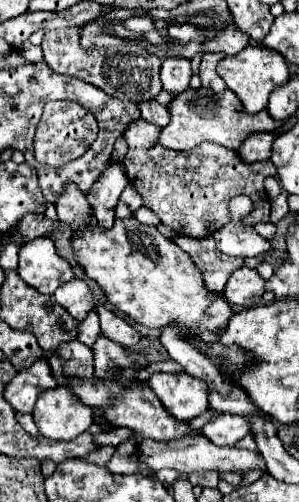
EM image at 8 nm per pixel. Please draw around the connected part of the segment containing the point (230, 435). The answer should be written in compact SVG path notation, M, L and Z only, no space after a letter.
M219 414L211 422L201 428L203 436L207 436L217 446L235 446L241 438L251 432L251 424L247 418L239 418L233 414Z

